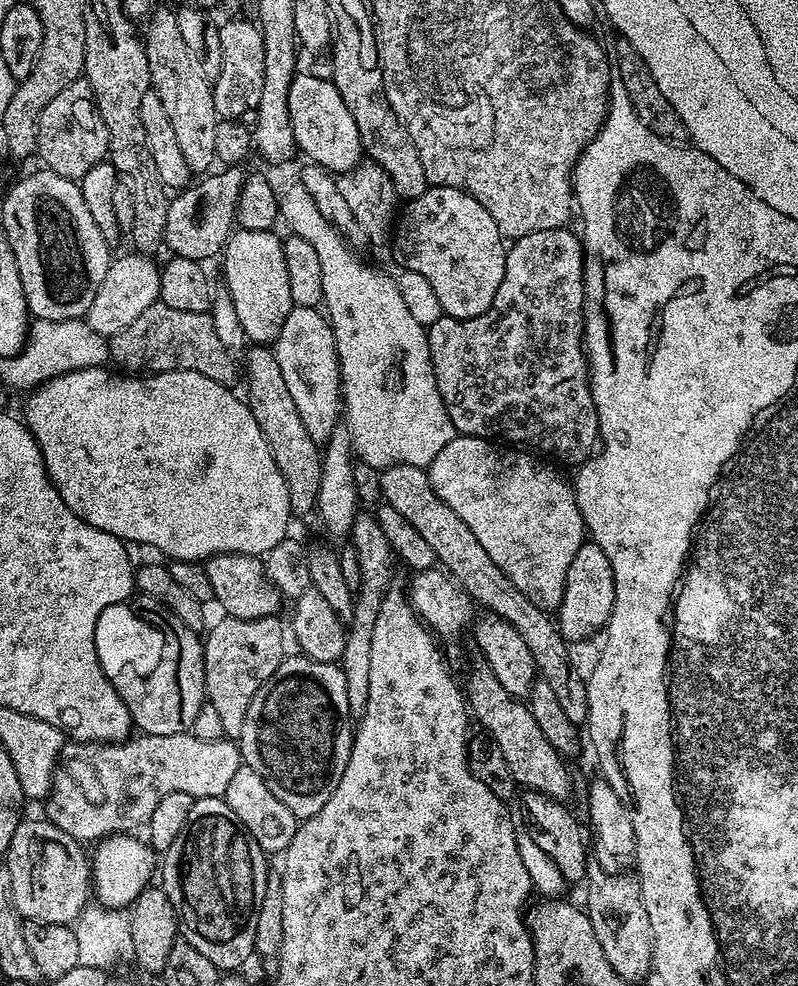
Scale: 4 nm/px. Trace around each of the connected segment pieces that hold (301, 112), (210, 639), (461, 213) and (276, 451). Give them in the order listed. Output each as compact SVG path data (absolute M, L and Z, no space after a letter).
M298 74L294 82L290 82L290 126L294 130L297 149L301 153L305 152L311 163L322 166L333 174L351 174L359 167L365 150L358 138L354 114L350 114L346 102L342 102L342 94L336 89L335 83L328 80L323 80L320 76Z
M225 615L223 619L218 621L213 628L211 625L202 640L204 646L204 694L207 703L214 706L215 712L222 721L225 737L238 738L242 734L242 725L246 722L246 710L250 710L250 702L254 698L254 694L258 694L260 687L272 677L274 670L278 670L278 666L285 658L284 636L286 640L286 632L285 629L284 632L280 629L279 619L276 616L247 620Z
M430 186L418 198L407 201L406 207L408 209L405 212L403 209L395 221L394 235L390 241L392 256L401 264L399 267L405 272L422 274L422 278L430 282L445 316L459 320L481 316L494 302L494 294L498 294L498 286L502 286L506 270L506 240L501 236L494 218L490 218L490 210L486 210L478 198L463 188L439 186Z
M249 347L242 360L242 368L243 371L244 368L248 371L248 396L246 395L248 409L254 414L254 422L258 422L270 446L270 454L274 454L278 470L282 470L282 478L286 478L292 515L299 518L307 512L311 513L316 506L320 485L321 445L316 444L314 438L310 438L310 434L306 434L306 426L302 426L302 417L294 407L290 390L286 390L282 370L278 370L278 358L271 347Z

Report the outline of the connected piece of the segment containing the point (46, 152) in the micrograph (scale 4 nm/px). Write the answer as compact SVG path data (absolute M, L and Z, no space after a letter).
M83 78L70 82L70 86L66 86L66 90L42 110L42 118L38 118L35 155L40 156L44 163L41 165L47 171L78 182L86 170L105 163L107 154L108 131L106 122L102 122L102 114L98 114L94 90Z

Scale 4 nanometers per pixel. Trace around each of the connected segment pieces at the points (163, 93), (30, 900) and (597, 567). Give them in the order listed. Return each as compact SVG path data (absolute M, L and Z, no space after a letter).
M170 7L155 12L156 9L147 21L148 33L145 31L142 36L146 58L150 62L151 91L162 98L162 107L174 125L174 138L178 138L186 166L190 166L193 174L204 174L217 163L214 154L214 126L218 117L214 110L210 78L202 74L202 65L190 55L182 33L178 30L175 11Z
M47 818L41 820L21 819L14 830L14 838L10 838L6 867L10 870L10 882L14 890L14 906L25 921L34 924L66 924L75 925L80 911L84 908L88 896L90 900L90 856L81 841L70 838L66 830L58 830Z
M591 542L584 543L578 554L574 554L570 570L566 570L566 590L562 594L562 602L558 609L560 633L564 635L564 639L569 642L588 640L599 628L601 631L614 610L615 593L616 582L610 558L606 558L602 546Z

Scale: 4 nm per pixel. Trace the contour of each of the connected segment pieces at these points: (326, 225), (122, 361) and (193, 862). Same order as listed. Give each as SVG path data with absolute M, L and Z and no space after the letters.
M292 182L285 192L281 191L278 196L280 202L280 215L290 227L291 235L298 238L306 238L306 242L310 242L310 246L314 246L314 250L318 253L318 263L322 266L322 294L324 295L323 307L326 309L327 315L330 317L332 333L336 339L336 349L338 350L338 358L340 359L340 394L342 397L342 420L348 425L350 430L350 438L352 439L353 453L358 457L359 463L369 464L378 469L389 468L395 464L409 464L410 466L418 466L427 469L428 465L434 462L434 458L438 458L438 450L442 450L442 446L446 446L446 442L450 442L457 436L455 426L450 422L450 414L446 414L446 406L442 402L442 394L438 394L438 386L434 378L434 370L430 362L430 350L428 349L428 334L425 325L418 323L410 314L410 310L406 310L406 302L402 302L402 294L400 293L399 283L395 279L392 280L384 272L379 272L376 268L364 264L364 260L355 252L354 249L348 248L349 241L341 236L339 230L329 220L322 218L318 206L314 206L314 198L310 198L310 194L306 191L306 186L302 186L299 182Z
M159 302L146 306L130 326L126 326L118 335L110 340L110 360L117 369L127 370L132 374L155 374L158 372L193 372L202 374L214 382L224 384L230 389L235 389L236 368L238 372L237 357L227 352L226 346L218 338L217 331L214 330L214 322L207 312L202 314L189 314L187 310L173 310L171 306L166 306Z
M202 796L193 799L190 806L190 814L186 817L186 826L182 826L182 831L178 833L178 838L174 838L172 845L162 854L162 867L158 872L158 880L160 876L161 881L159 880L159 883L170 898L170 902L176 911L179 935L190 946L194 946L194 950L198 950L198 954L203 954L205 958L210 958L210 962L214 962L217 970L240 970L240 967L248 959L253 959L256 950L254 946L254 929L258 926L258 909L262 906L262 898L266 894L266 882L270 879L268 864L264 860L267 860L266 854L260 849L258 842L252 840L252 835L245 830L242 822L238 822L238 818L234 818L234 810L230 810L228 803L219 796Z

